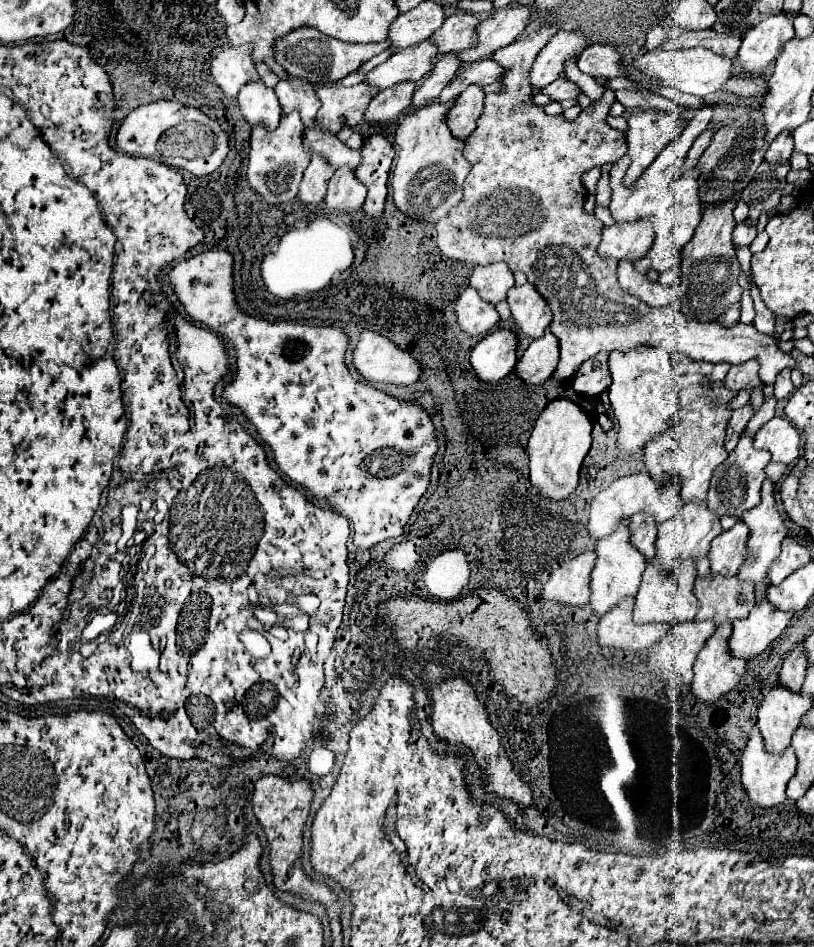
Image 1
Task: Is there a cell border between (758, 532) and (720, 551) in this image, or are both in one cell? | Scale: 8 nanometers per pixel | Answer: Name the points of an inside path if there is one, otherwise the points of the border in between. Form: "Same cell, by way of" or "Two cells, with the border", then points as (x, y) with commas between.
Two cells, with the border (737, 576), (743, 561), (745, 561), (748, 555), (746, 542), (749, 536), (749, 528), (740, 520)

